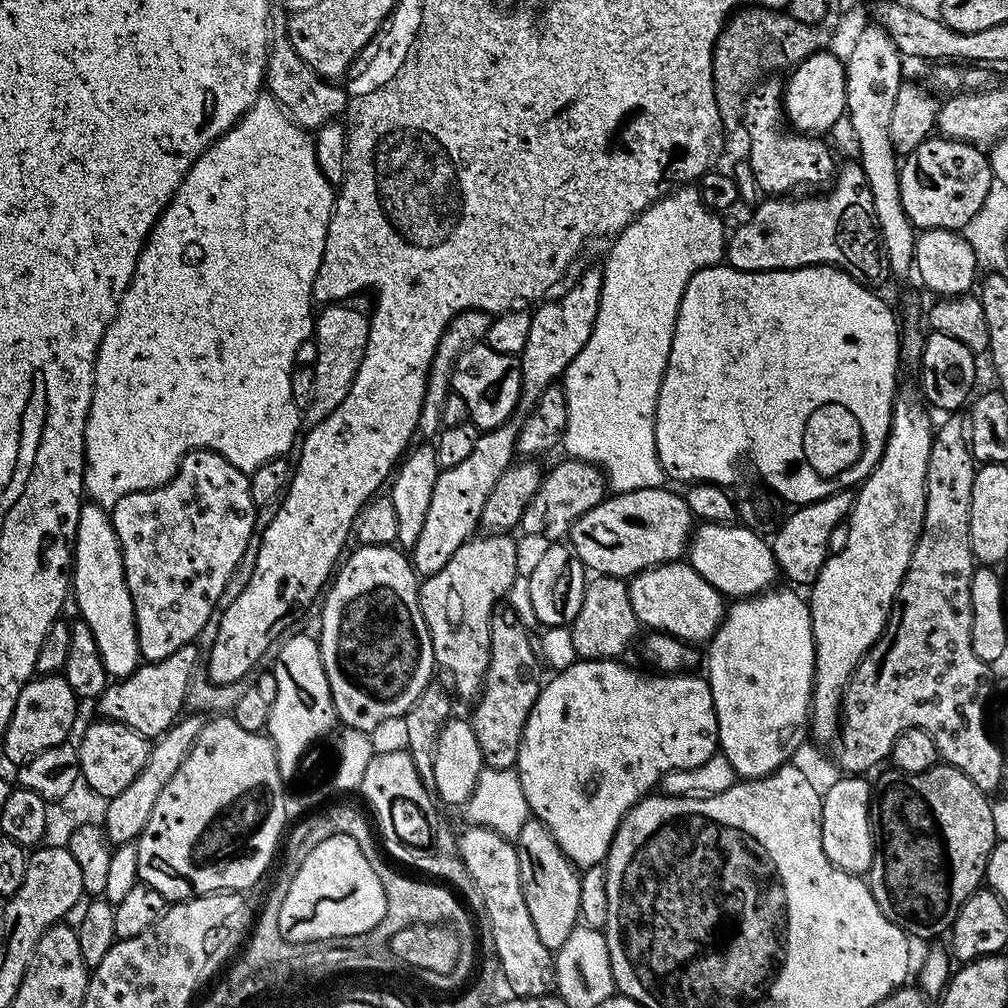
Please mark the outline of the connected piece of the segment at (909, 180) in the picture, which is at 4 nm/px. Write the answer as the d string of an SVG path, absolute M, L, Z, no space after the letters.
M936 134L903 157L899 165L902 210L913 228L962 230L978 214L993 182L992 166L979 147Z

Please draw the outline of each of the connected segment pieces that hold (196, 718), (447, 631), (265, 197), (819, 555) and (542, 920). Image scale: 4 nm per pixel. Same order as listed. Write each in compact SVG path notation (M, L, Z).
M185 715L151 745L143 770L130 782L126 790L122 790L116 797L109 799L106 806L102 827L109 844L113 846L130 844L140 835L146 822L150 822L150 810L154 810L154 802L158 802L158 794L162 794L166 782L170 782L170 778L178 774L178 766L182 766L186 754L190 754L190 750L196 745L198 734L204 729L205 723L203 715Z
M503 532L473 535L471 540L467 540L465 544L458 546L458 550L454 550L450 562L446 562L446 566L442 566L438 574L425 576L418 584L420 609L430 634L436 668L448 675L447 683L451 691L457 697L460 695L462 699L469 700L469 702L479 697L490 666L490 626L488 623L492 617L492 611L496 604L501 603L507 597L504 595L511 590L512 583L516 580L516 571L520 568L520 552L516 549L512 538L511 535Z
M267 94L257 96L255 102L250 106L250 110L241 116L240 120L226 134L222 134L211 146L204 151L190 166L190 170L182 178L178 190L172 195L172 200L164 208L164 212L158 218L158 222L152 227L152 233L148 235L148 240L144 243L144 249L140 252L140 257L136 263L136 269L132 275L132 280L128 283L128 288L124 296L120 299L120 308L116 316L108 324L108 329L104 331L102 342L96 351L96 365L94 366L94 390L92 391L92 401L90 410L86 418L86 430L84 431L84 490L87 499L95 504L97 508L107 508L111 510L118 502L118 498L126 498L126 494L135 492L146 492L149 488L160 488L169 478L176 473L176 468L180 465L180 460L188 452L193 452L196 448L208 448L212 452L222 454L238 470L246 473L253 473L271 460L278 460L287 457L288 451L293 451L294 445L298 440L298 433L302 428L302 412L296 407L294 398L290 394L290 382L292 381L292 369L297 367L295 362L295 351L302 342L313 335L314 332L314 301L312 298L312 287L314 278L318 274L318 266L322 262L322 254L326 246L326 234L328 233L328 223L334 211L334 186L322 174L318 166L318 158L314 158L314 139L305 129L299 128L293 122L291 116L284 111L280 103Z
M841 490L833 496L815 500L813 504L801 504L792 513L783 517L780 528L771 537L772 553L781 577L784 576L789 585L811 586L818 578L822 566L828 561L830 547L828 543L836 532L836 527L845 523L846 517L852 510L853 493Z
M528 819L526 826L522 826L522 830L516 835L514 843L522 878L522 898L526 898L530 918L534 921L534 931L538 933L542 946L558 949L578 927L579 920L576 919L580 916L581 873L576 865L568 861L566 854L562 854L554 834L550 834L541 820Z

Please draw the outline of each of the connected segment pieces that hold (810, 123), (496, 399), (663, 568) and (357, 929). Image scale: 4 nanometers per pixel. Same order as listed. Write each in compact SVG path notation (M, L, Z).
M823 50L806 57L791 69L792 77L784 88L782 107L786 120L795 131L801 134L825 134L836 123L841 123L848 106L846 86L846 64L832 53Z
M486 343L469 344L454 361L451 369L451 391L466 402L468 419L481 430L499 428L514 410L520 397L520 366L517 357L498 354Z
M669 562L644 568L627 581L627 586L630 606L634 606L637 621L653 632L664 632L693 646L700 646L711 640L724 621L725 597L687 562Z
M355 835L335 836L326 838L326 842L318 842L318 846L310 850L306 862L302 862L298 874L294 874L286 890L286 902L282 902L282 911L278 914L278 930L284 940L312 946L324 939L337 939L340 935L363 937L373 928L380 927L386 914L386 894L382 890L377 865L368 861L357 840Z

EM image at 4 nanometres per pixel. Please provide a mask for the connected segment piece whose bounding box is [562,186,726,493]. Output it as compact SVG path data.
M680 186L676 191L668 193L660 200L654 201L639 216L635 216L626 227L620 231L620 235L611 241L612 249L608 252L608 261L602 264L604 273L604 285L600 295L600 305L598 306L598 318L594 322L594 330L590 334L590 342L578 350L578 358L570 362L570 366L564 371L562 377L562 387L566 394L566 430L562 441L562 448L571 459L584 460L587 464L592 464L599 468L607 487L613 493L617 492L637 492L643 488L659 488L665 483L666 477L662 466L658 462L658 450L656 449L656 407L658 406L658 394L662 386L664 371L670 358L670 346L674 338L676 329L676 319L678 310L682 302L682 294L694 278L694 274L700 268L710 268L719 265L726 256L726 235L723 230L722 218L719 214L710 212L707 206L700 201L700 189L696 186Z

